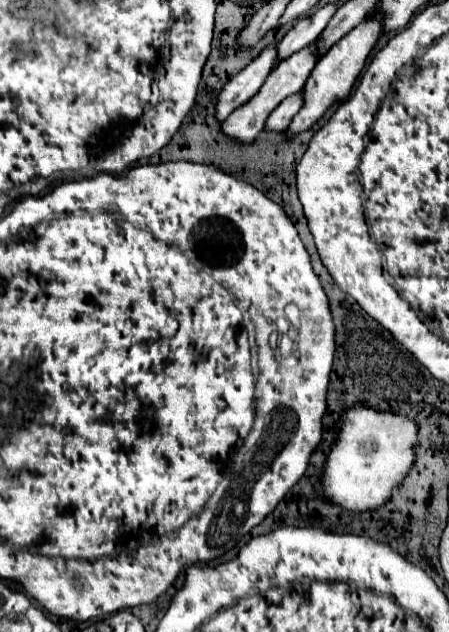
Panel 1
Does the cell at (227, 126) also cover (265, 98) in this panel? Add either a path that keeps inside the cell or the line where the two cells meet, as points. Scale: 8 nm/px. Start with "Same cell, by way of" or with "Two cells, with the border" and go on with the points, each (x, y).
Same cell, by way of (248, 113)

